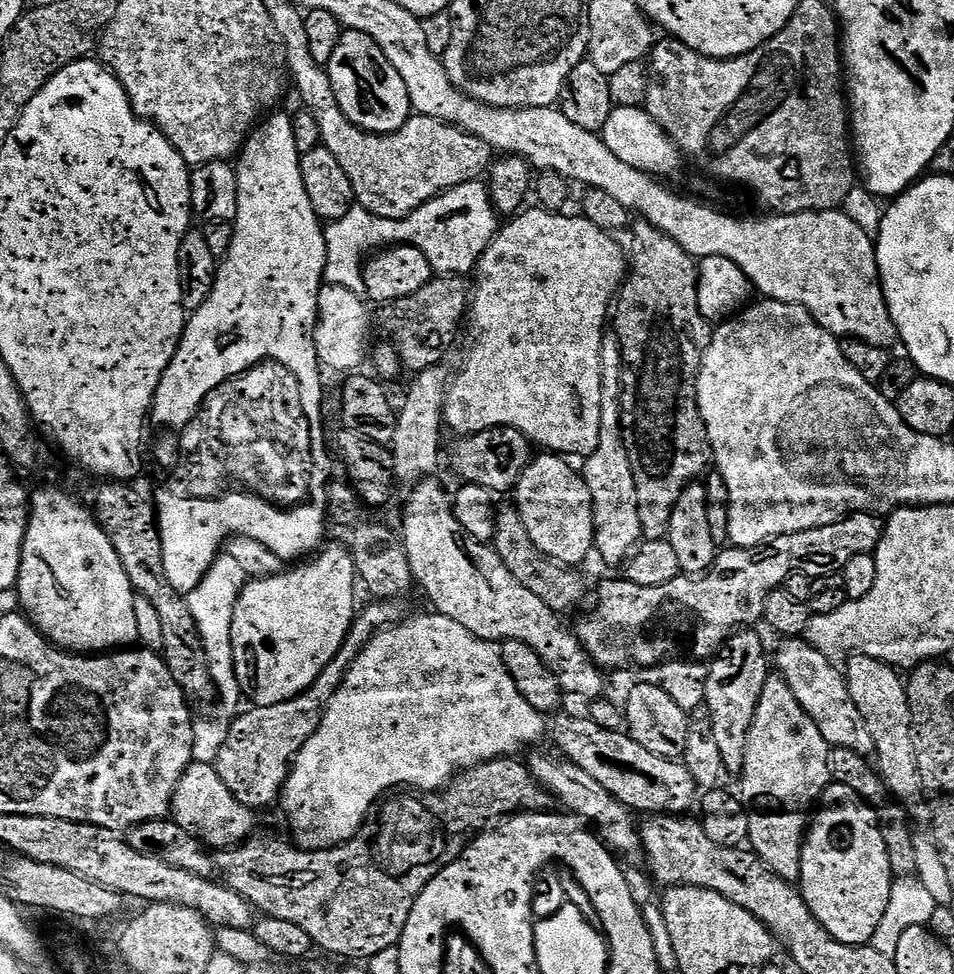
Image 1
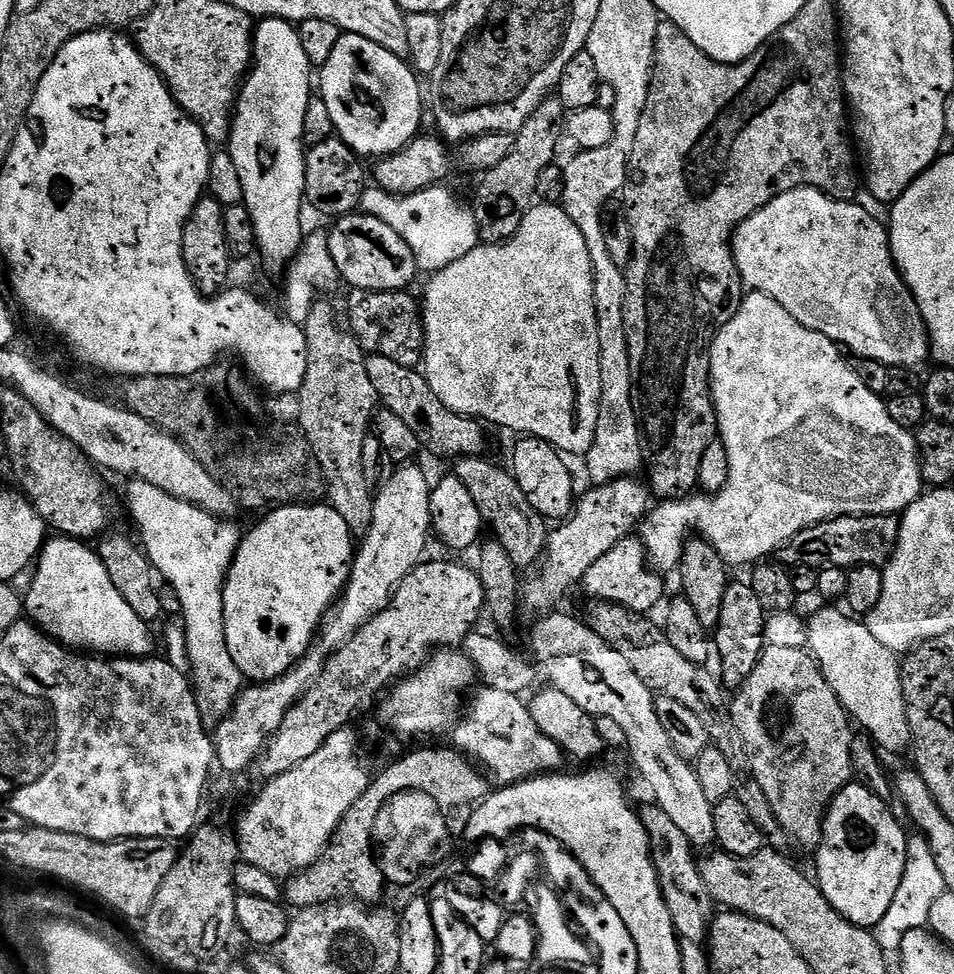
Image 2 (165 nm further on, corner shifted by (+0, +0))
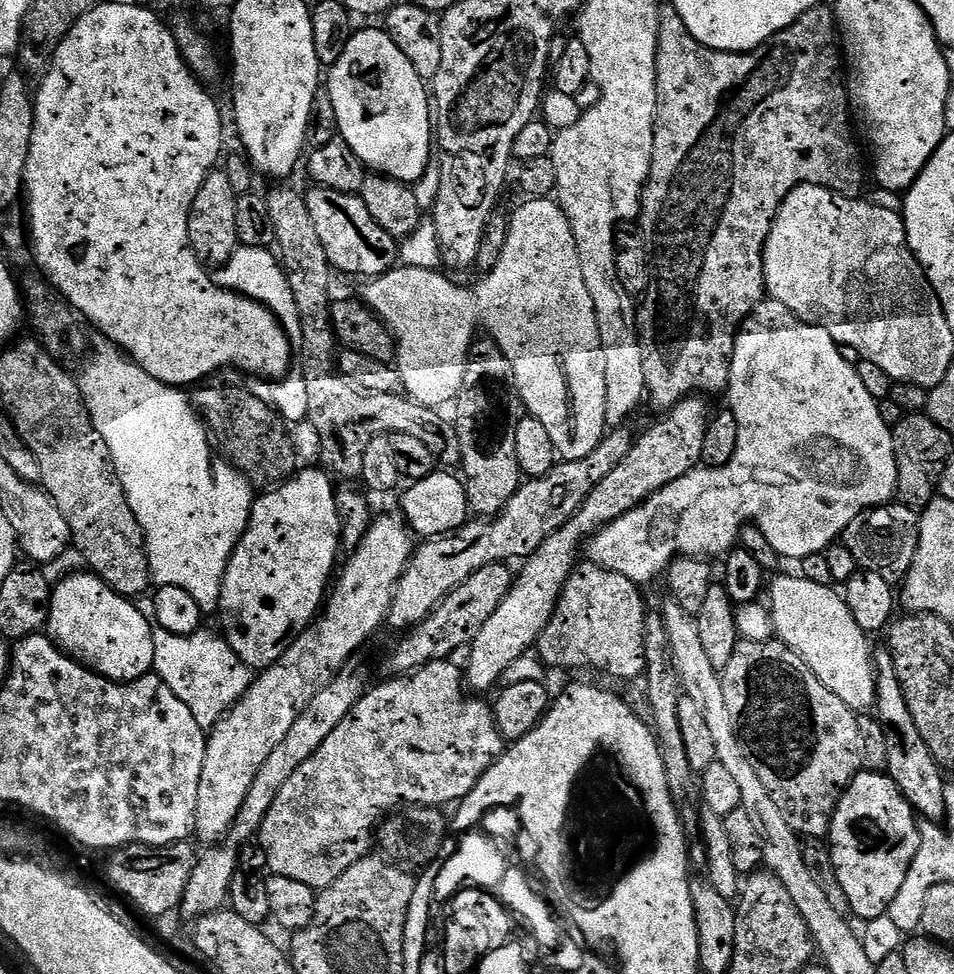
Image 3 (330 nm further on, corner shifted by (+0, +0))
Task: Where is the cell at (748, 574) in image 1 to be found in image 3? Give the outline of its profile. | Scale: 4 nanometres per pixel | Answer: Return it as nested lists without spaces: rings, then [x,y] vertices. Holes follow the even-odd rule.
[[[889,502],[858,514],[858,518],[846,526],[842,543],[854,554],[857,569],[878,574],[896,586],[908,577],[910,568],[914,566],[919,538],[920,518],[917,509],[899,502]]]

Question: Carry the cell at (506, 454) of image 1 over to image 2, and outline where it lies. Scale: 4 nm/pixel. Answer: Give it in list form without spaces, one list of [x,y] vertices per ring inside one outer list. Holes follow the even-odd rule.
[[[369,355],[366,359],[366,374],[370,374],[370,383],[378,397],[379,403],[388,408],[418,437],[421,449],[425,453],[433,452],[436,456],[483,456],[488,452],[488,436],[485,425],[470,416],[463,416],[438,402],[438,394],[430,390],[430,382],[423,371],[406,366],[398,366],[398,362],[390,362],[390,358]]]

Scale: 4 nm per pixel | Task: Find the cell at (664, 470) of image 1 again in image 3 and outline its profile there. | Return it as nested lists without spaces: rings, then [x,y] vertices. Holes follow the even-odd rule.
[[[821,2],[818,6],[814,6],[810,10],[806,10],[806,14],[802,14],[788,28],[784,28],[781,32],[770,37],[755,52],[719,52],[710,46],[706,46],[702,42],[698,42],[698,38],[694,38],[694,34],[690,34],[690,30],[686,30],[686,22],[682,22],[682,18],[675,12],[672,7],[664,6],[660,9],[660,38],[658,42],[658,54],[656,55],[656,125],[654,126],[654,154],[652,155],[652,174],[647,184],[644,186],[644,197],[640,200],[640,216],[642,223],[642,231],[648,238],[648,243],[652,245],[652,267],[654,269],[654,286],[649,288],[643,297],[642,307],[638,312],[638,335],[640,337],[640,345],[642,346],[642,370],[646,373],[646,396],[656,408],[659,410],[667,410],[685,400],[688,396],[703,394],[705,397],[713,398],[719,394],[727,393],[728,379],[730,378],[730,362],[734,358],[734,346],[736,345],[736,336],[740,333],[740,327],[747,320],[749,314],[762,303],[766,298],[766,287],[764,284],[764,247],[768,242],[768,235],[772,230],[772,223],[776,220],[780,208],[784,204],[784,199],[791,194],[795,188],[803,184],[813,184],[814,186],[822,186],[829,188],[831,192],[840,192],[849,198],[860,198],[864,193],[864,164],[866,168],[866,160],[860,157],[860,148],[856,145],[856,140],[852,137],[852,120],[854,121],[854,112],[850,107],[850,93],[846,83],[846,72],[842,67],[842,44],[838,39],[838,25],[836,22],[836,13],[831,7],[827,8],[827,3]]]

